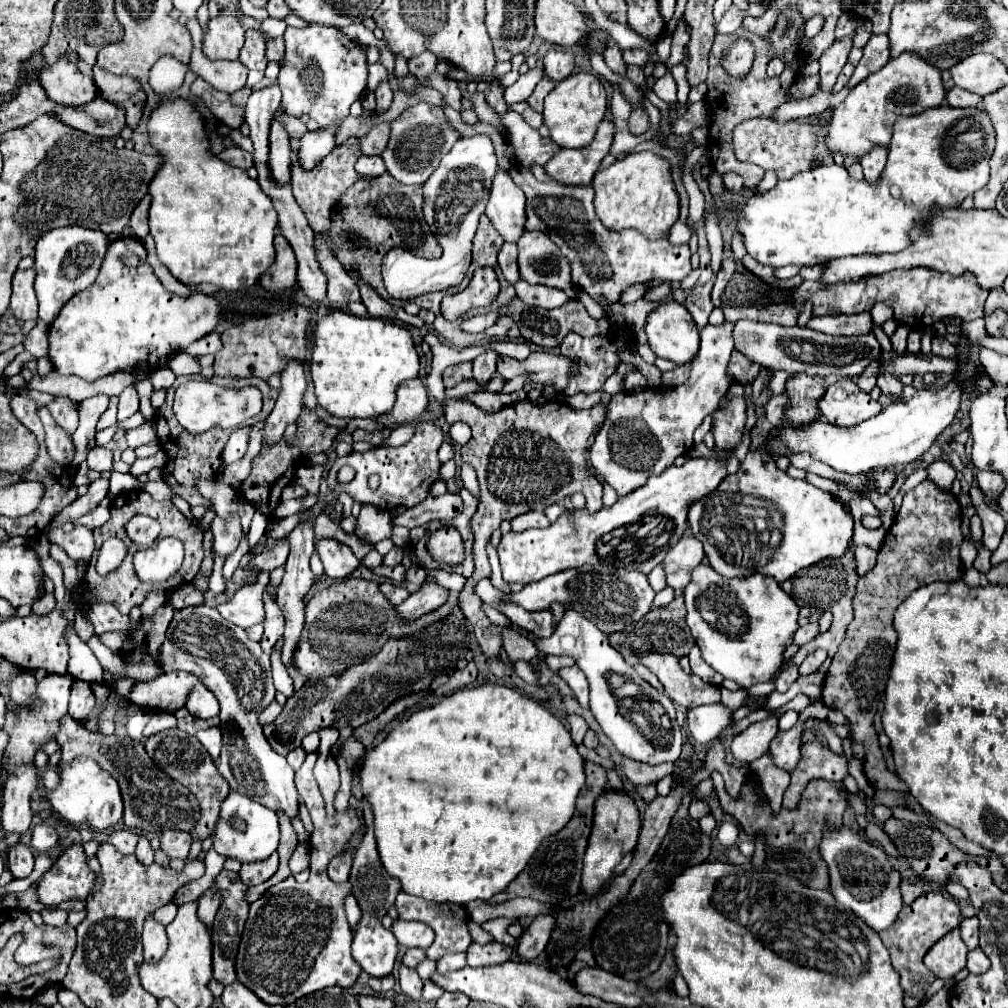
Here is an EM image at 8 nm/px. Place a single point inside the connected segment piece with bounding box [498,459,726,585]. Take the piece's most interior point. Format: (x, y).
(645, 523)

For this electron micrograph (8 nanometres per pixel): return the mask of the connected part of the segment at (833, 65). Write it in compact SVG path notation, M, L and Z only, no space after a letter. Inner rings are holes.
M842 37L838 41L834 41L834 45L830 49L824 51L824 55L820 57L820 91L824 93L832 93L832 87L836 85L836 77L840 75L842 67L846 65L848 53L852 49L852 37Z

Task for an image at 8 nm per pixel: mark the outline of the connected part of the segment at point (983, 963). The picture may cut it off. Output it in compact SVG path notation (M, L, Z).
M974 949L968 953L968 971L970 973L984 973L986 969L990 969L990 959L984 955L982 949Z

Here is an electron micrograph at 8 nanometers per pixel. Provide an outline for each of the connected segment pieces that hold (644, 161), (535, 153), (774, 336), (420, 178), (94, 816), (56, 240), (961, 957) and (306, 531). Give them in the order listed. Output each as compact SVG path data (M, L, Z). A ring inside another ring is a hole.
M652 151L630 153L622 159L616 159L610 167L594 175L592 187L596 191L596 215L610 231L634 227L654 239L662 237L662 233L666 233L678 221L680 197L672 183L670 163Z
M506 109L504 113L498 113L498 117L506 129L506 139L514 147L515 160L524 169L532 169L532 165L546 165L546 159L562 149L550 137L542 137L538 129L530 127L520 113Z
M738 321L734 325L734 347L742 351L750 361L770 367L774 371L784 369L788 373L808 373L820 377L856 377L880 355L880 345L874 333L852 335L852 337L834 337L814 329L780 327L776 323L752 323Z
M418 103L414 107L408 107L398 119L390 123L390 127L390 143L382 153L382 159L388 173L404 185L424 185L424 181L438 169L440 159L460 139L460 133L450 125L442 107L434 107L430 103Z
M78 757L70 765L58 767L60 785L56 791L44 791L42 795L52 803L54 811L60 813L66 821L72 823L88 823L94 829L108 829L122 819L122 793L116 779L100 769L88 757Z
M80 225L50 229L48 233L44 233L38 239L38 243L34 247L34 251L36 251L34 253L34 269L36 269L34 289L36 289L38 305L40 305L38 317L46 325L50 325L54 321L54 317L70 301L70 297L88 289L96 281L98 269L106 255L106 243L110 245L110 241L106 241L106 239L108 239L106 233L86 229Z
M954 929L954 933L948 933L946 937L942 937L942 941L938 941L938 945L934 945L934 949L930 949L930 953L926 953L924 957L924 965L938 977L944 981L954 981L954 975L964 969L966 965L966 945L958 933L958 929Z
M314 517L312 519L306 519L306 521L300 521L294 531L288 535L288 543L290 543L290 555L288 555L288 561L284 565L284 579L278 587L278 595L276 595L276 603L278 607L284 611L284 617L286 617L286 631L284 631L284 649L282 649L282 661L290 673L290 677L294 679L294 689L298 691L302 685L304 685L304 677L296 673L296 669L292 667L292 653L296 649L296 643L298 643L298 637L300 637L300 631L304 627L304 597L306 593L310 591L310 587L314 585L314 573L310 569L310 555L314 553Z

